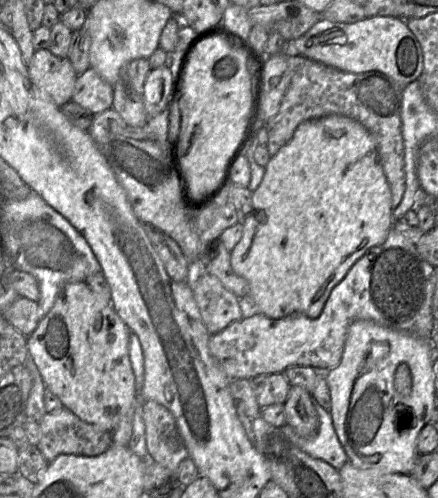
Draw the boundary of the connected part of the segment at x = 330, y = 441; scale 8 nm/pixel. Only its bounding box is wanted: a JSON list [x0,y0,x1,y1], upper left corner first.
[280,398,348,470]

